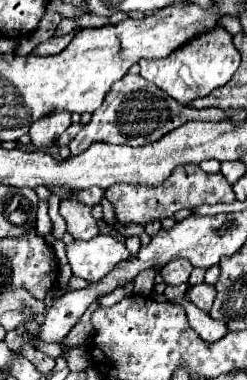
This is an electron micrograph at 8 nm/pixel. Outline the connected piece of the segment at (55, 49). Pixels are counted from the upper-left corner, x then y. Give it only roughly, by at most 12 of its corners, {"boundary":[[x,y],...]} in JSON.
{"boundary":[[54,36],[34,48],[36,56],[60,54],[74,38]]}

